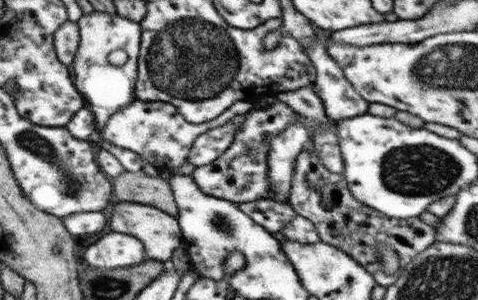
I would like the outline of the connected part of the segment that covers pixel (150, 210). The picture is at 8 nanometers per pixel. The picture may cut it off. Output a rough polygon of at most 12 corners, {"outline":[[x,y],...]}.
{"outline":[[117,202],[113,232],[142,241],[163,263],[184,245],[177,217],[156,206]]}

